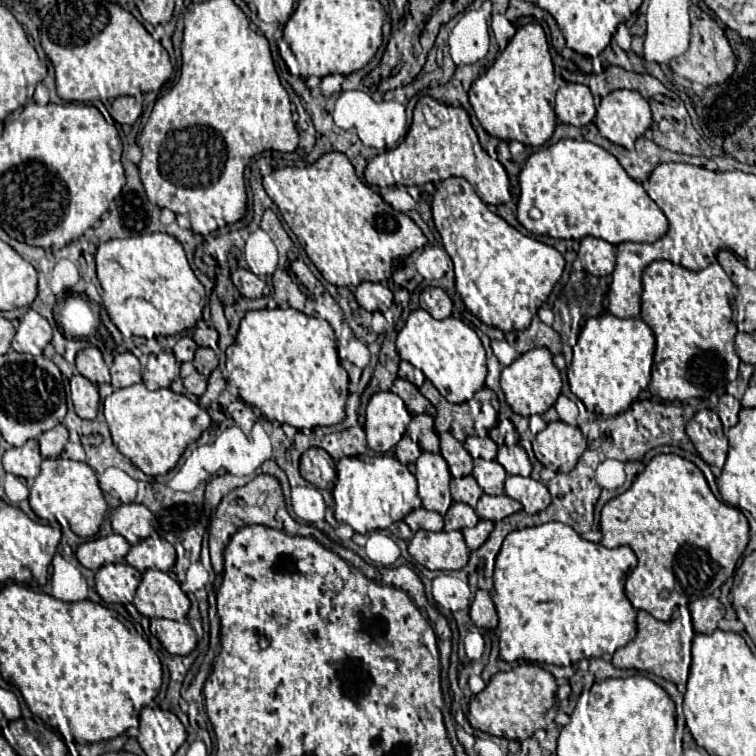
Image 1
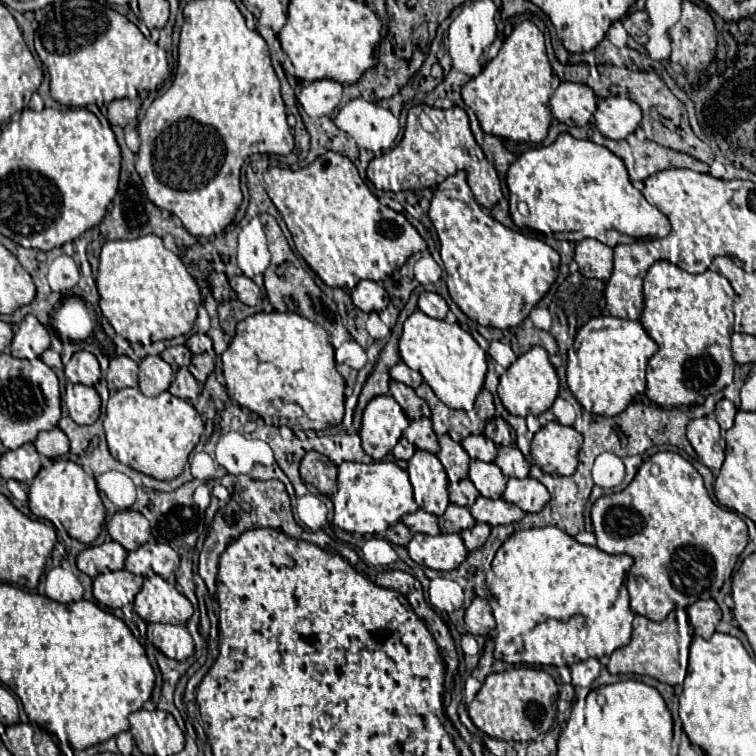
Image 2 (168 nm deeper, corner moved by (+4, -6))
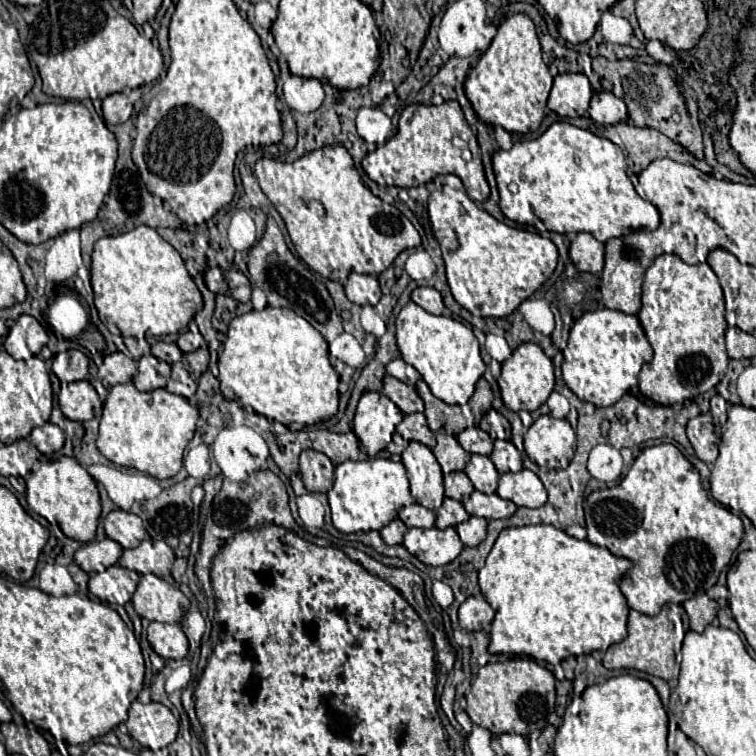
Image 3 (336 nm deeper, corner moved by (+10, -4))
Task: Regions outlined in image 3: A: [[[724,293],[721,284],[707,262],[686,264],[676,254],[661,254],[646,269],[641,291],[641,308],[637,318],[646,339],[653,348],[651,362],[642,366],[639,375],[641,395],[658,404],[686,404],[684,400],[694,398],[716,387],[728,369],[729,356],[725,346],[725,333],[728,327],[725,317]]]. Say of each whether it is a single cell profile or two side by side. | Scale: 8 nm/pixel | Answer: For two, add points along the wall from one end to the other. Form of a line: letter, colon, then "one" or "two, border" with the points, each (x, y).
A: one

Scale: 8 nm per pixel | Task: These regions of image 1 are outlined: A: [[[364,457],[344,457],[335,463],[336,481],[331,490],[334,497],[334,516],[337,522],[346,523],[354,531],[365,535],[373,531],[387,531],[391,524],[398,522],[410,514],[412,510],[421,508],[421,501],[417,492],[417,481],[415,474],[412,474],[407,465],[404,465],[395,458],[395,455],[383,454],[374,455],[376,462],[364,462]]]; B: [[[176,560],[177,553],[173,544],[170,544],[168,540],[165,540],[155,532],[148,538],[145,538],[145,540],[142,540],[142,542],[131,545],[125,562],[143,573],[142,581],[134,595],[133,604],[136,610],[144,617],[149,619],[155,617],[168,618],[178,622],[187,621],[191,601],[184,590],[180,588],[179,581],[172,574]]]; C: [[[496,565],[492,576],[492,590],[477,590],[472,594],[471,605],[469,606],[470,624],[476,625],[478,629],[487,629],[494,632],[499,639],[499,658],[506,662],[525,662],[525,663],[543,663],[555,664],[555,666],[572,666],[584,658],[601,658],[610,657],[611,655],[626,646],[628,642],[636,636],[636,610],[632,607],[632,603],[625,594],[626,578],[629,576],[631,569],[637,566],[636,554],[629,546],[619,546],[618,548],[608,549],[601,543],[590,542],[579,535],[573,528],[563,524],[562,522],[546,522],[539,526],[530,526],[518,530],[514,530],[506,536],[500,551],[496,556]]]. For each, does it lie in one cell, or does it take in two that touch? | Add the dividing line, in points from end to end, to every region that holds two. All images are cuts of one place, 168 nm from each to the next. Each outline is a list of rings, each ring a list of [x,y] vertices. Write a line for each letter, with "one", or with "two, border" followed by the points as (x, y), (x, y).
A: one
B: two, border (143, 573), (152, 567), (171, 573)
C: two, border (489, 592), (498, 619), (493, 629), (494, 631)

